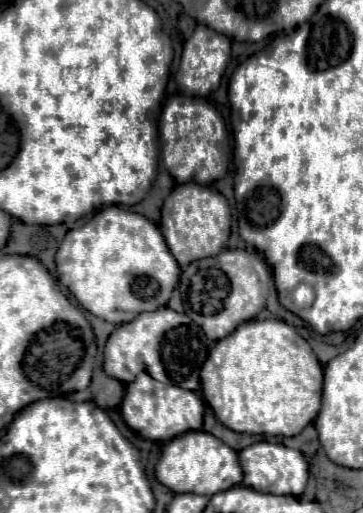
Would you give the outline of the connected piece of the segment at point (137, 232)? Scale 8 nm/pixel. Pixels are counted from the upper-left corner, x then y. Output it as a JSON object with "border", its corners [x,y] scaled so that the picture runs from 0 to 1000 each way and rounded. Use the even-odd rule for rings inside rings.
{"border":[[[322,400],[278,405],[245,435],[196,446],[157,485],[152,513],[163,552],[262,618],[317,634],[350,630],[394,606],[455,598],[499,532],[433,439]]]}

